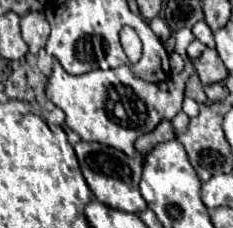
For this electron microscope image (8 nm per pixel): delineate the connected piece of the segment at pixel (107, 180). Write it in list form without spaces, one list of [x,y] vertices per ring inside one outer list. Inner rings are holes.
[[[80,140],[78,144],[74,144],[78,162],[80,162],[80,170],[84,174],[84,180],[88,182],[90,190],[94,192],[94,196],[98,200],[102,200],[106,206],[110,208],[118,208],[124,212],[142,212],[146,210],[146,200],[142,198],[142,194],[138,192],[138,182],[142,176],[142,164],[136,158],[126,156],[124,152],[98,144],[98,142],[84,142]]]

